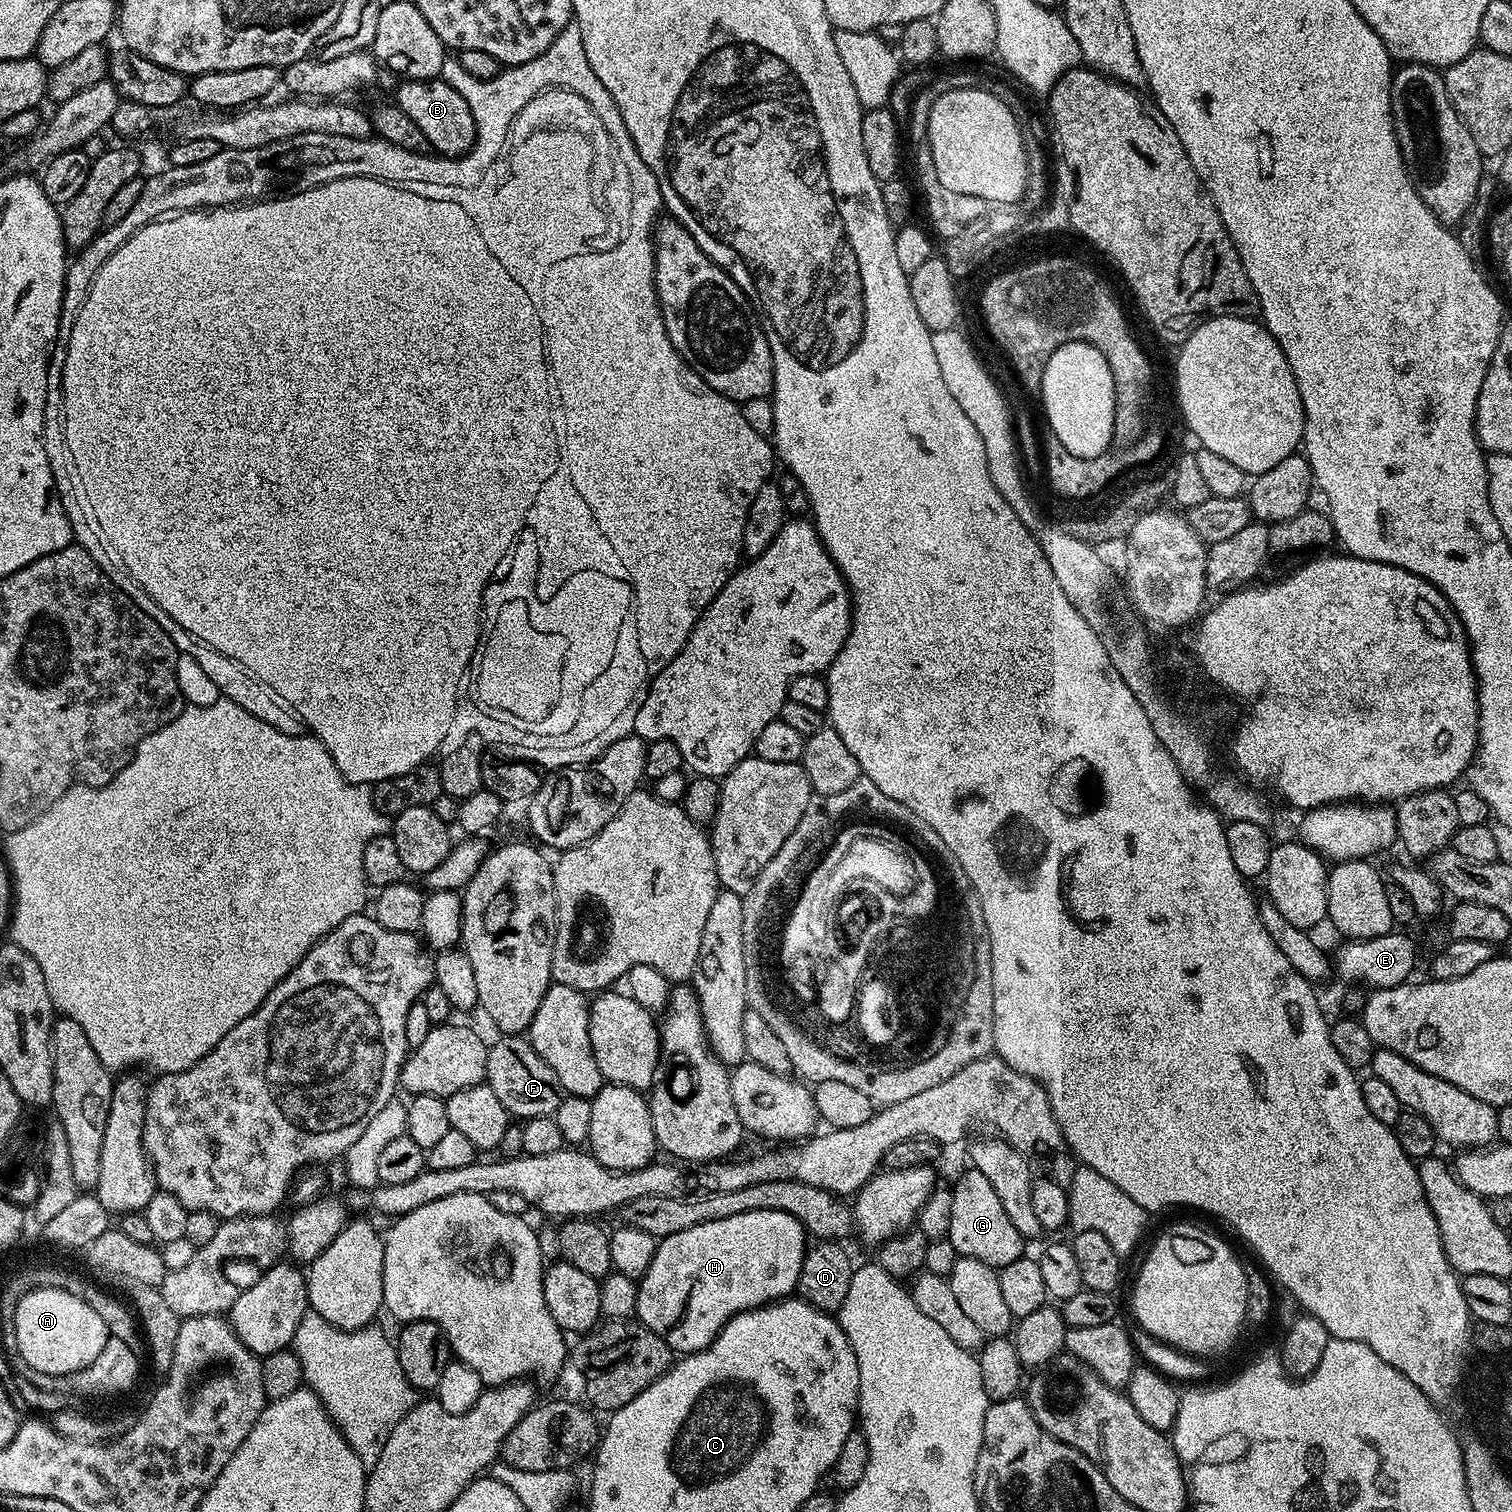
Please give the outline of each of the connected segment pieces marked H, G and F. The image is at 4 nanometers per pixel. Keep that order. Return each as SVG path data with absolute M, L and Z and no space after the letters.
M750 1210L746 1214L734 1214L730 1218L718 1218L718 1222L702 1222L702 1226L690 1226L686 1230L678 1230L678 1234L665 1236L657 1243L654 1258L650 1262L646 1274L641 1276L638 1281L635 1319L654 1334L658 1334L658 1338L662 1338L670 1345L673 1353L687 1354L702 1350L706 1346L710 1346L710 1342L714 1342L714 1338L726 1326L726 1322L730 1322L730 1318L743 1312L749 1312L752 1308L760 1308L763 1304L774 1304L778 1300L791 1297L796 1292L798 1274L802 1274L802 1262L809 1244L809 1237L798 1222L798 1218L790 1218L790 1214L786 1214L782 1210Z
M969 1167L951 1185L953 1205L950 1211L950 1226L947 1240L954 1246L957 1257L978 1258L978 1262L986 1262L986 1266L997 1270L1010 1266L1020 1256L1025 1255L1026 1241L1017 1228L1010 1222L1006 1210L999 1200L994 1186L977 1168Z
M504 1034L500 1040L491 1041L488 1057L486 1058L486 1083L498 1102L513 1117L520 1116L524 1120L539 1116L555 1117L562 1099L562 1089L558 1082L558 1074L542 1062L538 1050L523 1035Z

